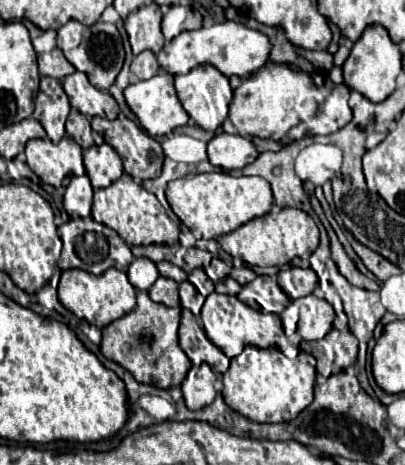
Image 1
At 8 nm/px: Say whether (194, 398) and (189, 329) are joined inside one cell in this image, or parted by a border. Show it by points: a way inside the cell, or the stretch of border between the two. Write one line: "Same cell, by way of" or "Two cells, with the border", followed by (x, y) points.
Two cells, with the border (192, 365), (199, 366), (202, 364), (207, 364), (209, 365), (209, 367), (211, 367), (213, 373), (215, 373), (215, 375), (219, 377)

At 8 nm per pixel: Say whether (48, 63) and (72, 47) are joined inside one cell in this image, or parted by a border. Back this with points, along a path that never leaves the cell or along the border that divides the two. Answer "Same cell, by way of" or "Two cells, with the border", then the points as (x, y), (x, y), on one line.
Two cells, with the border (56, 48), (63, 51), (67, 61), (70, 61), (76, 70)

